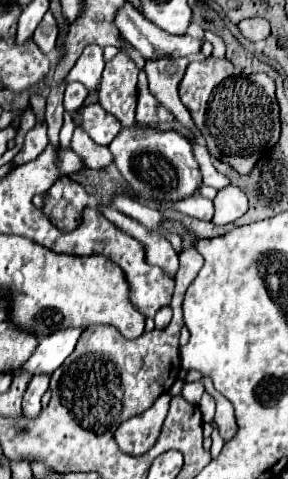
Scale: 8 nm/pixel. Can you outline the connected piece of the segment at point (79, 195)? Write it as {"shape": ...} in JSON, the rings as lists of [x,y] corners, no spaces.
{"shape":[[[61,176],[61,180],[55,180],[49,188],[49,198],[43,208],[53,224],[61,230],[71,230],[79,224],[81,210],[85,206],[89,206],[89,194],[85,188],[69,176]]]}

